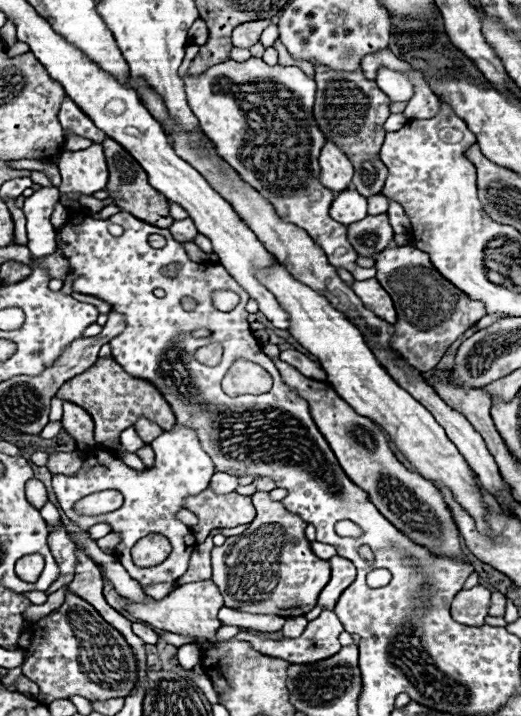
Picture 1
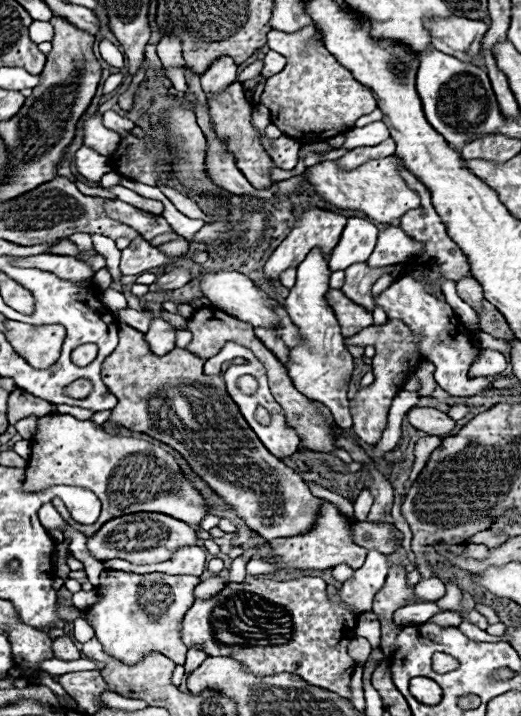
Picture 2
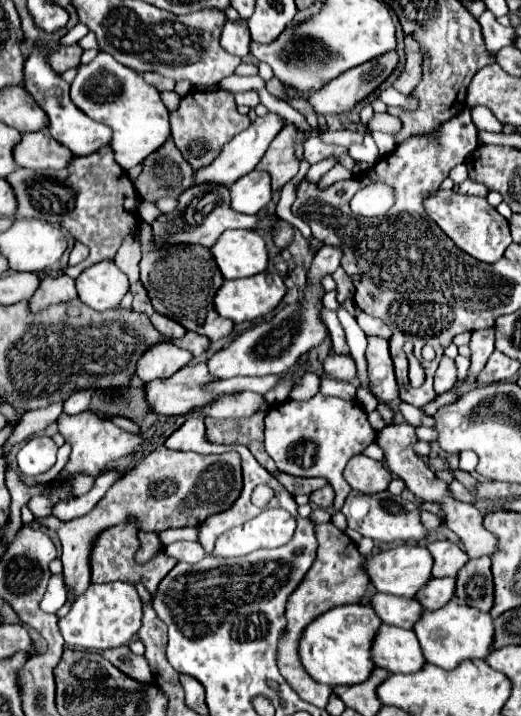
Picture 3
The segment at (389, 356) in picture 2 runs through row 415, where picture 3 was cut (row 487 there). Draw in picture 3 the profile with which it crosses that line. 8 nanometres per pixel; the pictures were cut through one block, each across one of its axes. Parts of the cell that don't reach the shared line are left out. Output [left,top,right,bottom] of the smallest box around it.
[344,454,392,494]

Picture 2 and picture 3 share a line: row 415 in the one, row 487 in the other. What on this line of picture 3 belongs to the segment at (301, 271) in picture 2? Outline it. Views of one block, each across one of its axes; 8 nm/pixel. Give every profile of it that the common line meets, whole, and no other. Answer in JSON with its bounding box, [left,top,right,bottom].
[264,394,376,510]

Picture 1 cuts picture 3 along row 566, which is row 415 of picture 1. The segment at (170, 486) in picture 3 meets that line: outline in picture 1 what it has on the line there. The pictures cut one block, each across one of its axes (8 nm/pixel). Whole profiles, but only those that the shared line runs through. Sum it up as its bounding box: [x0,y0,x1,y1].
[62,402,94,448]

